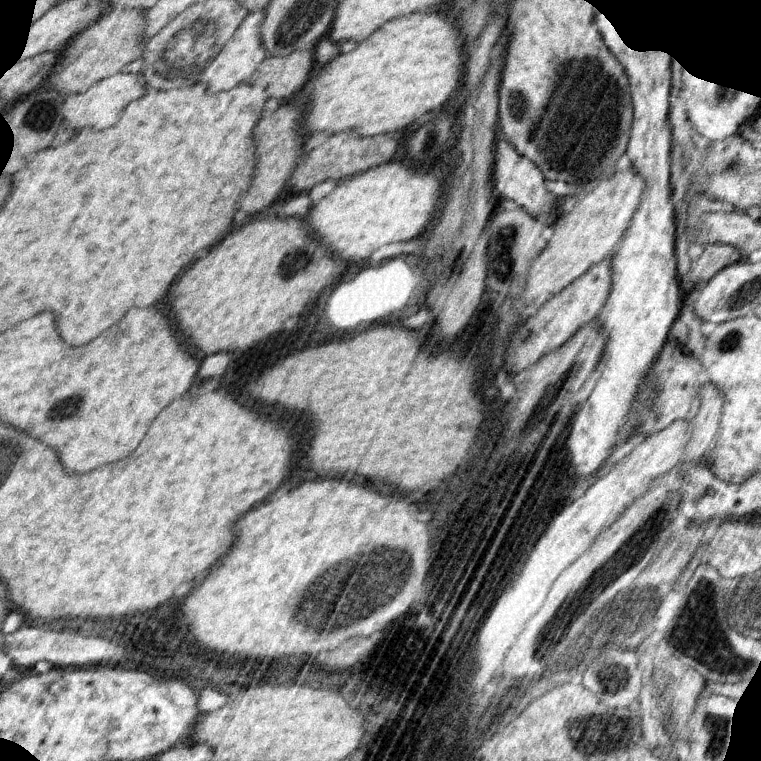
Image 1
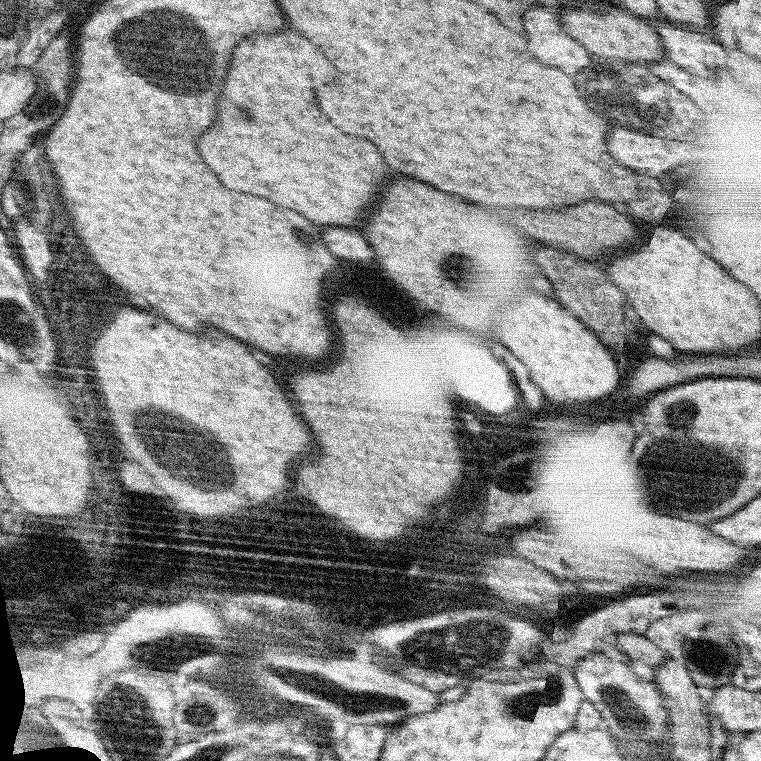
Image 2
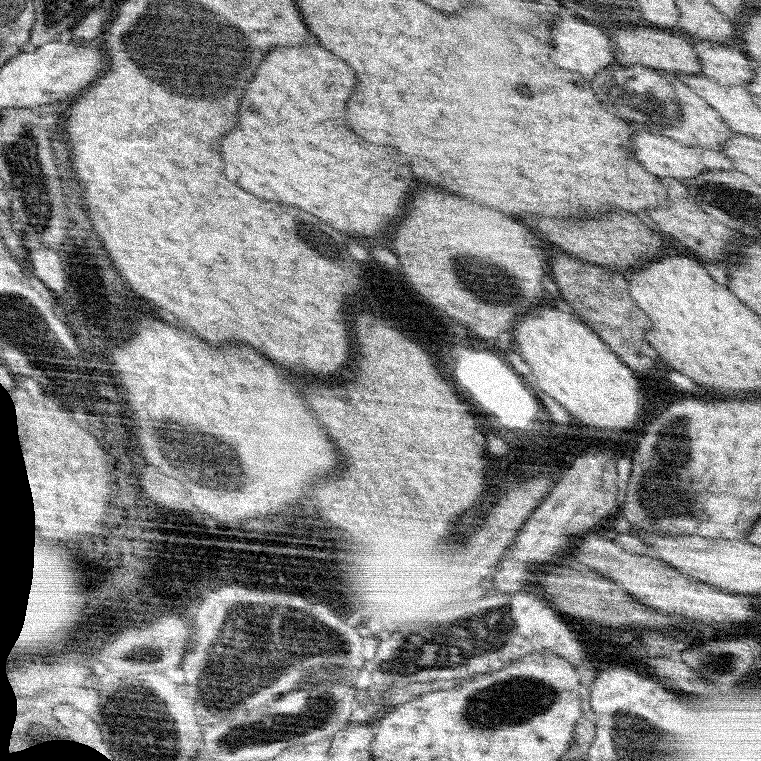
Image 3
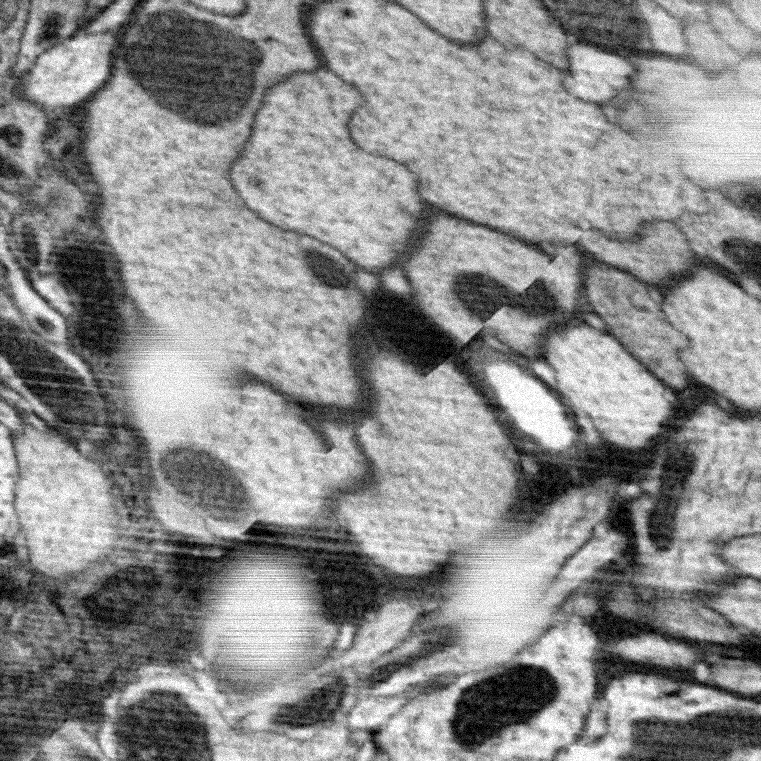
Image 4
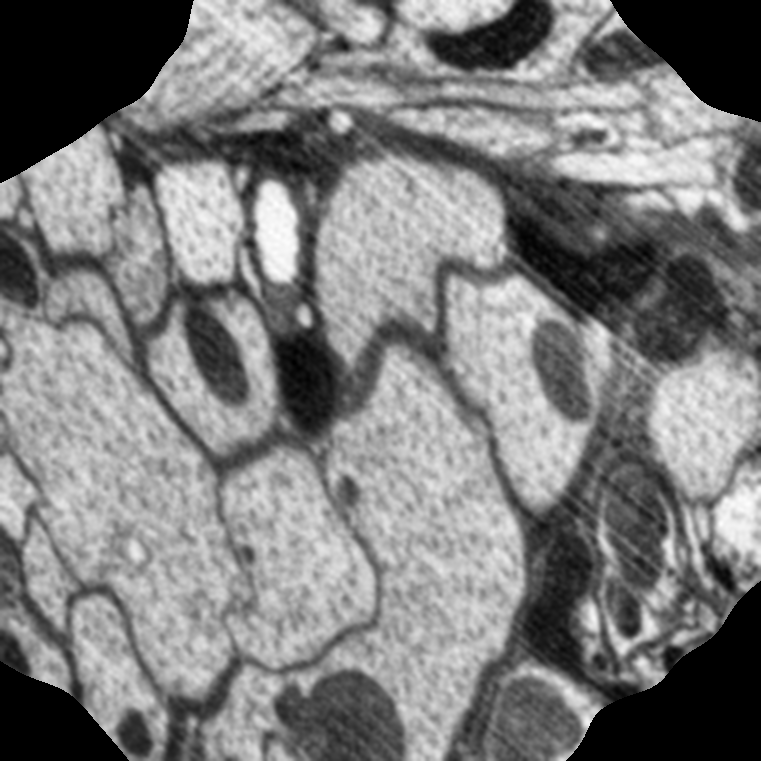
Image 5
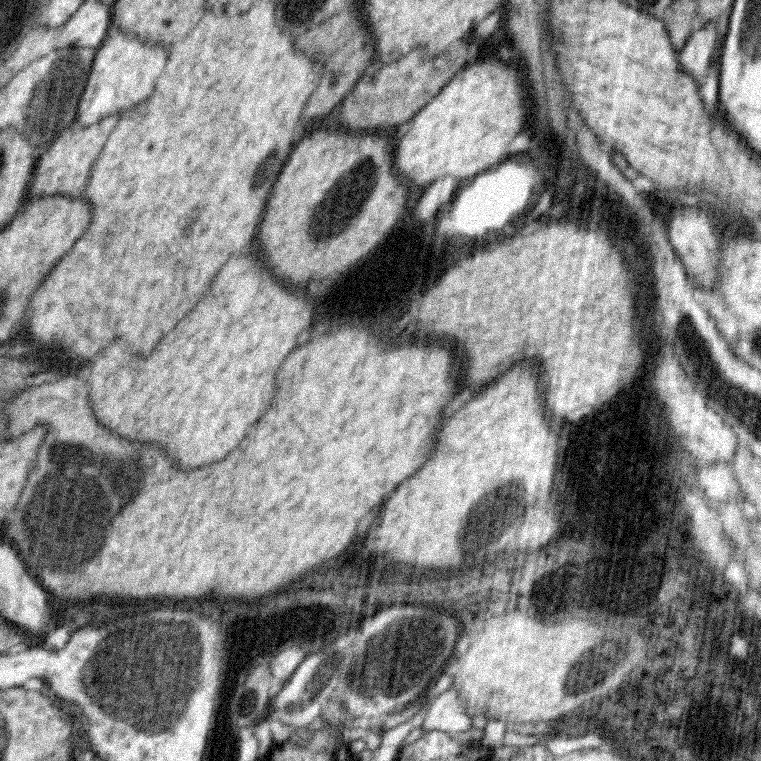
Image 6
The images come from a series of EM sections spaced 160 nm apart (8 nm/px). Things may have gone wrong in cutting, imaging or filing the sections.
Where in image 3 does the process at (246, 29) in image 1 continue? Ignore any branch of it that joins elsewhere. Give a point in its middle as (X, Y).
(664, 158)

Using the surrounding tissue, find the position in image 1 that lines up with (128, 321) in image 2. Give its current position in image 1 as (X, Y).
(227, 589)

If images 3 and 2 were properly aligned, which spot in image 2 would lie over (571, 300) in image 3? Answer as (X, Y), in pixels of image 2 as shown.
(568, 308)

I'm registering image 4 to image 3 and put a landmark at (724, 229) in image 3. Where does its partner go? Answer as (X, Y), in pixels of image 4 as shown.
(734, 220)

